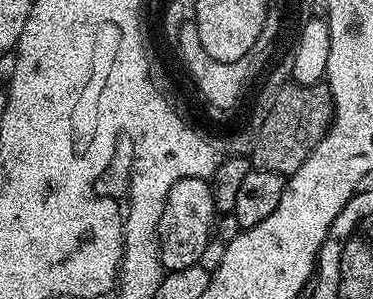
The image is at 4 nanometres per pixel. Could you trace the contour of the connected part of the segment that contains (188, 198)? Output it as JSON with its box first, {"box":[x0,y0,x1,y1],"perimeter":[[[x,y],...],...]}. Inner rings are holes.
{"box":[159,177,217,270],"perimeter":[[[186,177],[169,191],[163,214],[159,220],[159,261],[164,270],[193,267],[201,259],[201,251],[213,240],[213,226],[217,214],[213,203],[210,180],[202,177]]]}

